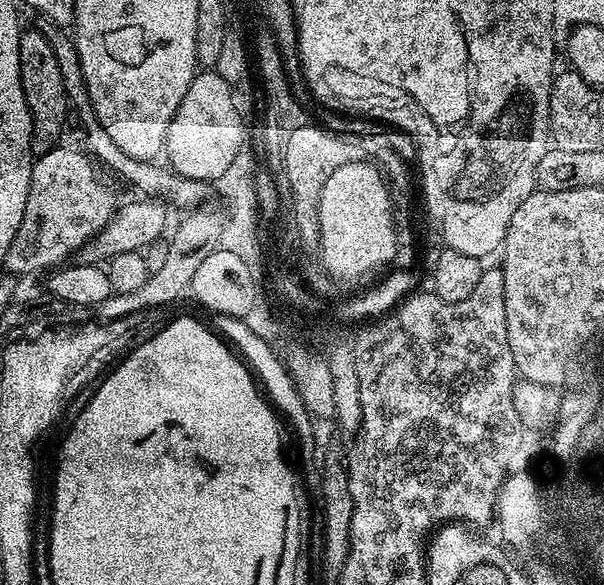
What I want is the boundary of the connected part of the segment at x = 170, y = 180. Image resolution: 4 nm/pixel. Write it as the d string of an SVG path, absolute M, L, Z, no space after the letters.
M91 102L75 106L74 118L77 118L84 125L83 149L101 167L109 166L122 181L129 182L136 190L141 190L144 193L141 195L145 199L167 203L172 208L175 208L175 206L188 206L186 208L192 208L197 205L196 190L198 190L198 183L189 178L181 178L179 174L173 172L171 169L165 168L163 165L161 165L162 167L156 166L160 164L157 164L155 161L143 162L142 160L134 160L130 156L126 156L122 152L122 148L118 148L118 144L114 144L114 140L110 140L106 128L102 128L102 124L98 120L98 116L94 112Z

